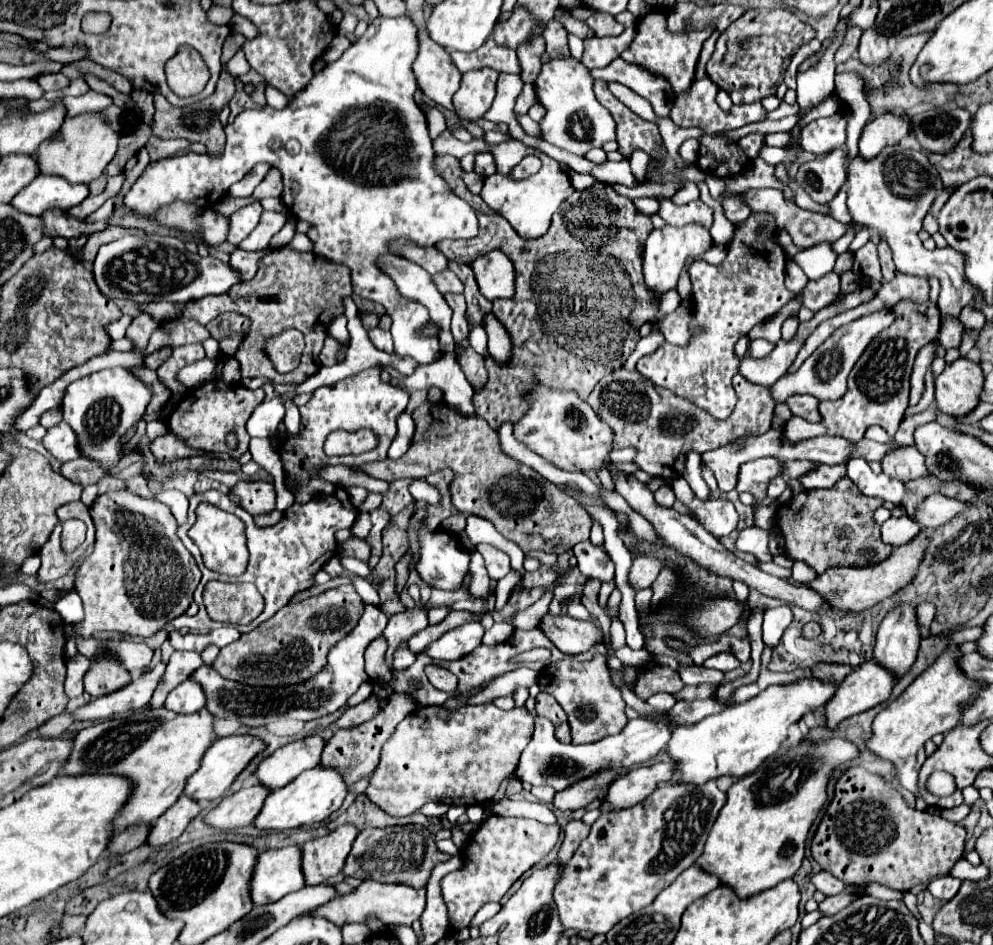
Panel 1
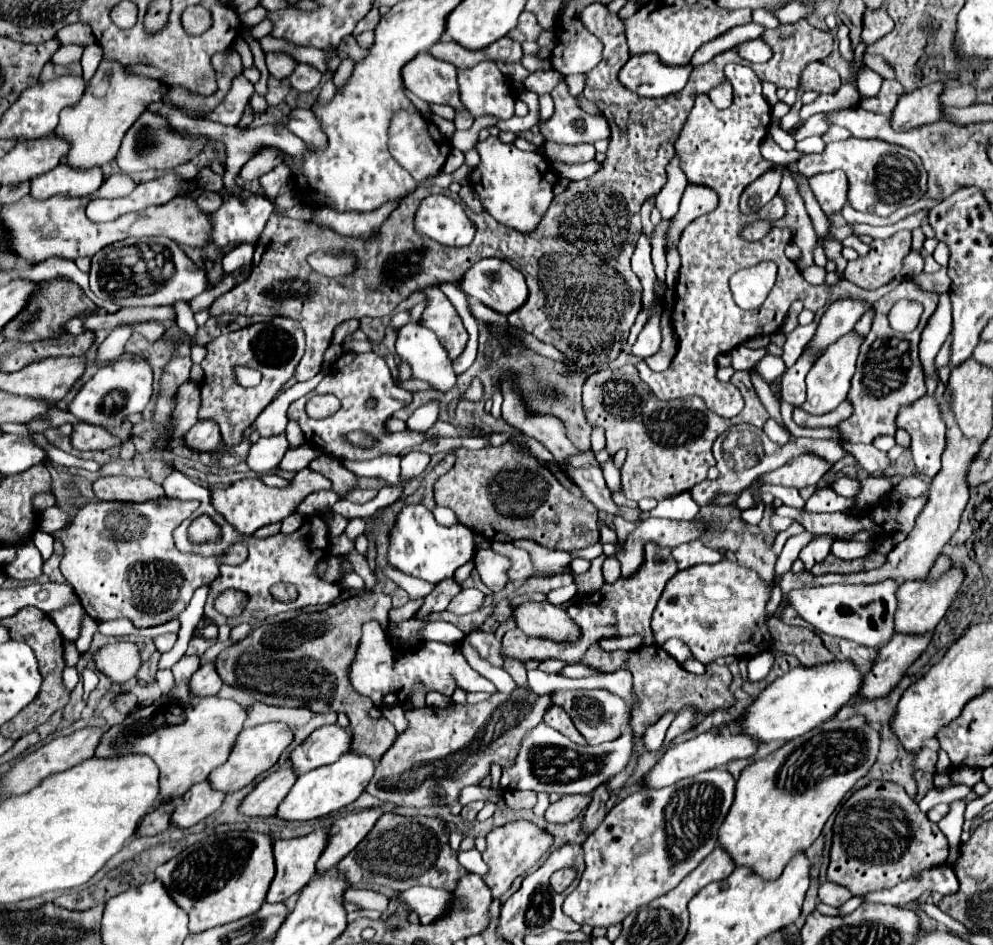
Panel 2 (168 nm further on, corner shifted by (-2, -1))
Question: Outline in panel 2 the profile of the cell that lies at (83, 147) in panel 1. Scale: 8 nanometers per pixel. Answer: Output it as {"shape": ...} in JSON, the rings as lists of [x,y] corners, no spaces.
{"shape":[[[102,61],[82,99],[72,107],[62,109],[60,123],[54,129],[54,135],[70,143],[66,163],[74,169],[90,169],[114,161],[128,127],[138,119],[140,113],[146,111],[148,103],[160,101],[166,89],[168,87],[156,83],[156,79],[126,73],[120,63]]]}

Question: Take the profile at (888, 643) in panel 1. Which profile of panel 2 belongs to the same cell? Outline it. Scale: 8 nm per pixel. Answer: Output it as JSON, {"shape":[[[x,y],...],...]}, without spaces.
{"shape":[[[950,569],[942,579],[936,583],[926,583],[926,581],[908,581],[898,589],[898,611],[894,613],[894,631],[896,633],[906,633],[906,635],[926,635],[934,631],[938,621],[944,617],[946,609],[956,597],[956,591],[962,583],[962,571],[960,569]]]}

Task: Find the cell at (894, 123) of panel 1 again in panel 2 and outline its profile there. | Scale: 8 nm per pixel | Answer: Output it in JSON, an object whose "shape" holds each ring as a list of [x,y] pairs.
{"shape":[[[932,83],[908,95],[902,95],[902,99],[896,103],[890,115],[890,125],[894,127],[894,131],[908,131],[920,125],[940,121],[942,115],[940,93],[942,93],[942,85]]]}

